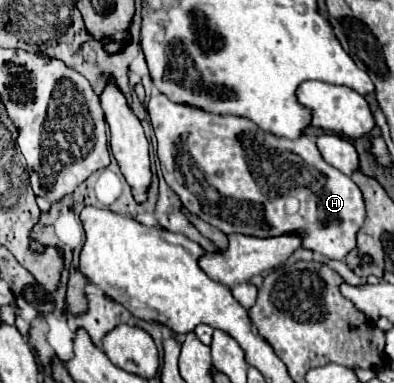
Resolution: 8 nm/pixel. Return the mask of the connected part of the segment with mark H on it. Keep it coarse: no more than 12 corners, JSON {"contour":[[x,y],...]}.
{"contour":[[147,111],[163,177],[227,235],[345,259],[361,189],[309,137]]}

